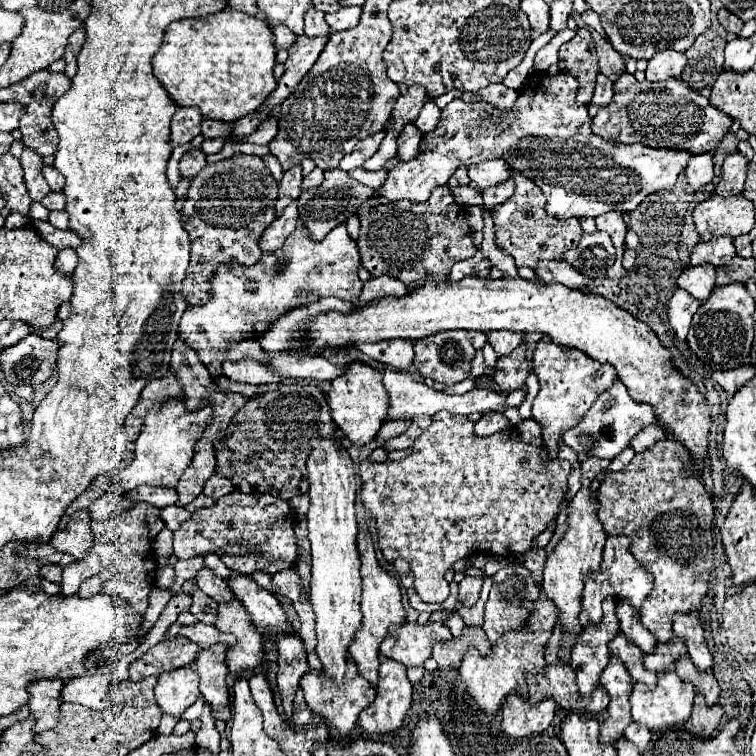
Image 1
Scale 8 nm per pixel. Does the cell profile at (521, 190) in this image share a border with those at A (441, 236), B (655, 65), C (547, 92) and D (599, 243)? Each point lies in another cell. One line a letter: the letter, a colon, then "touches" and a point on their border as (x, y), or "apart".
A: apart
B: apart
C: touches (541, 193)
D: touches (569, 249)

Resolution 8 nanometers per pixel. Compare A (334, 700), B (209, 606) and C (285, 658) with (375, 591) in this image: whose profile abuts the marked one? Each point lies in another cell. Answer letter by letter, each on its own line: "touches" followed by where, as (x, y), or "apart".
A: touches (359, 671)
B: apart
C: apart

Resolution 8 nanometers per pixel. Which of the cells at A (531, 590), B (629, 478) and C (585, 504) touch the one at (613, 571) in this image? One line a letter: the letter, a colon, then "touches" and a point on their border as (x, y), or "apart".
A: apart
B: touches (639, 563)
C: touches (592, 570)

